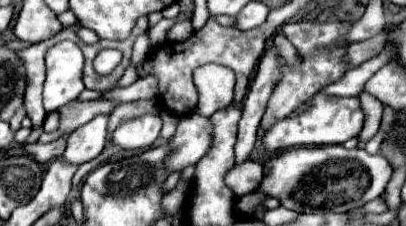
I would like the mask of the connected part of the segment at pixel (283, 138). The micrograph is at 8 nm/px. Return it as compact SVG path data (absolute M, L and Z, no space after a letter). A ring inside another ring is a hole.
M313 95L307 103L301 105L301 111L293 111L287 119L275 123L267 133L263 133L263 145L269 153L301 147L301 145L341 145L361 133L365 113L359 105L359 97L329 97L329 95Z

